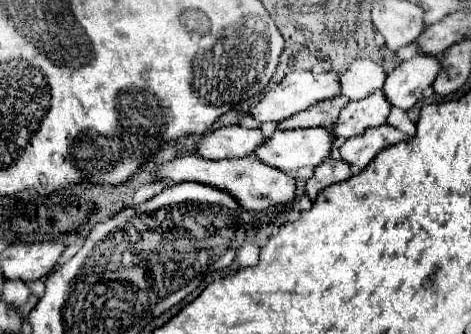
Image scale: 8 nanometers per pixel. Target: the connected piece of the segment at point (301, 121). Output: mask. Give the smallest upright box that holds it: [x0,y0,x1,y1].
[278,95,348,129]

